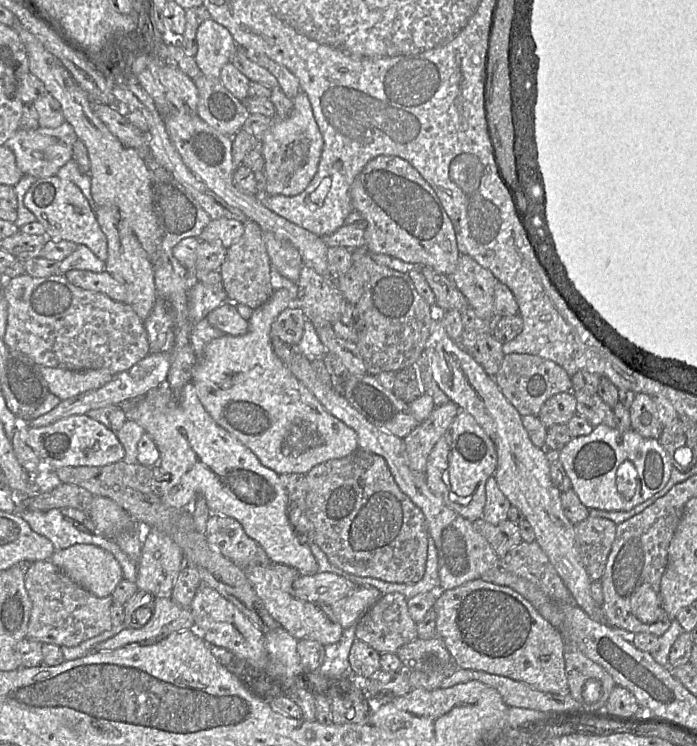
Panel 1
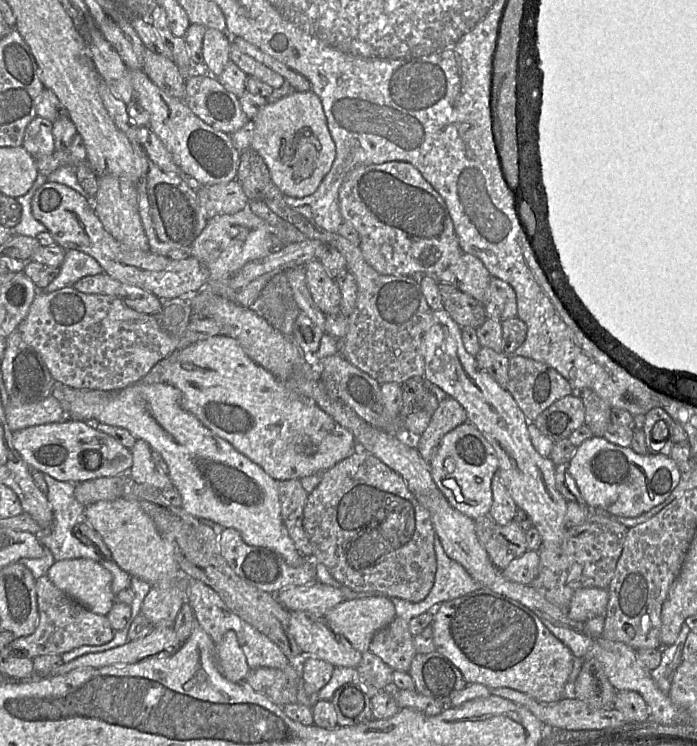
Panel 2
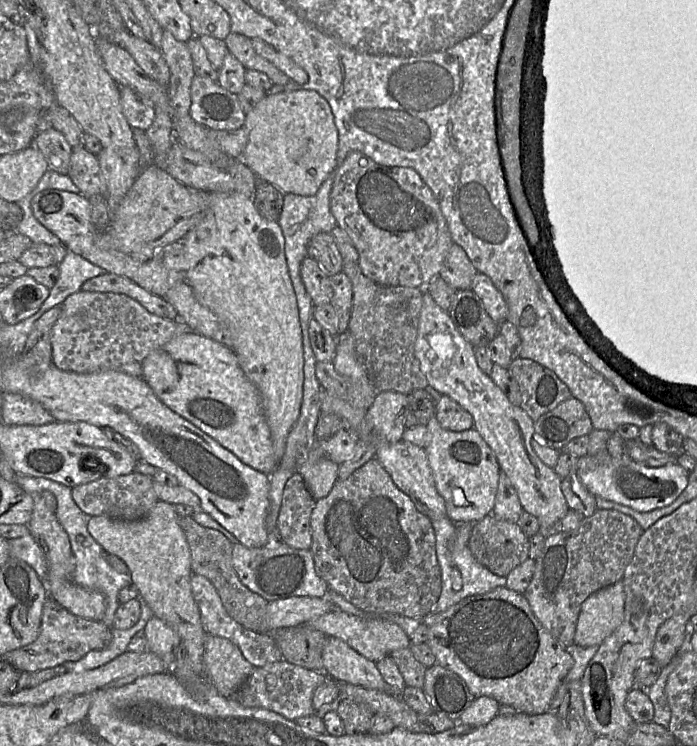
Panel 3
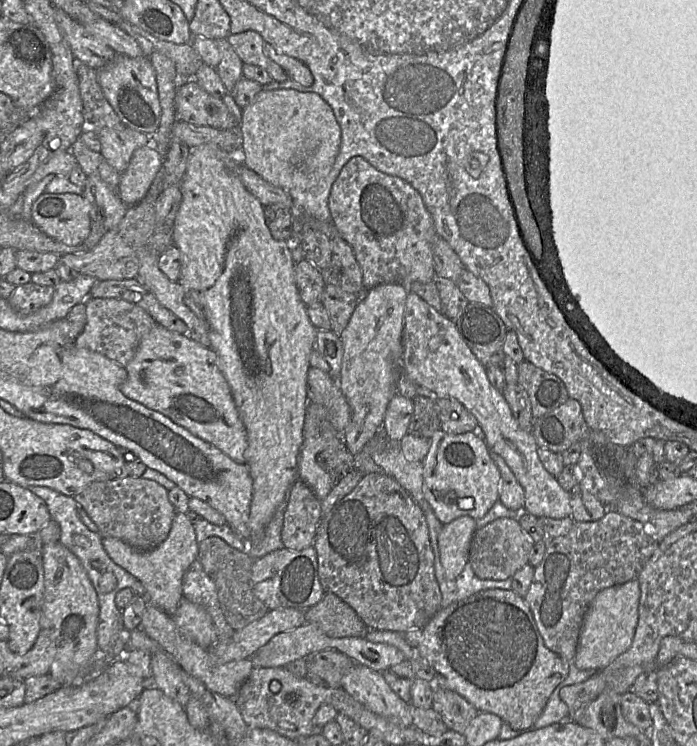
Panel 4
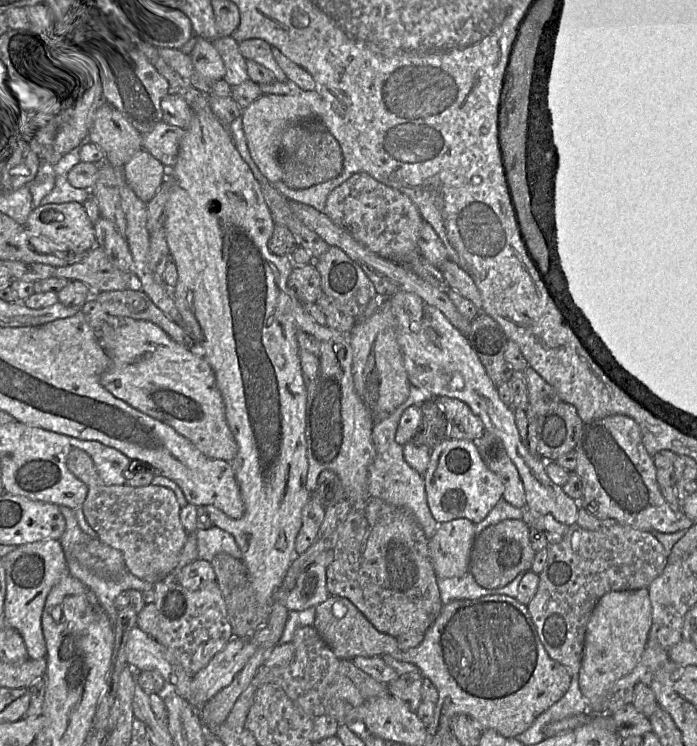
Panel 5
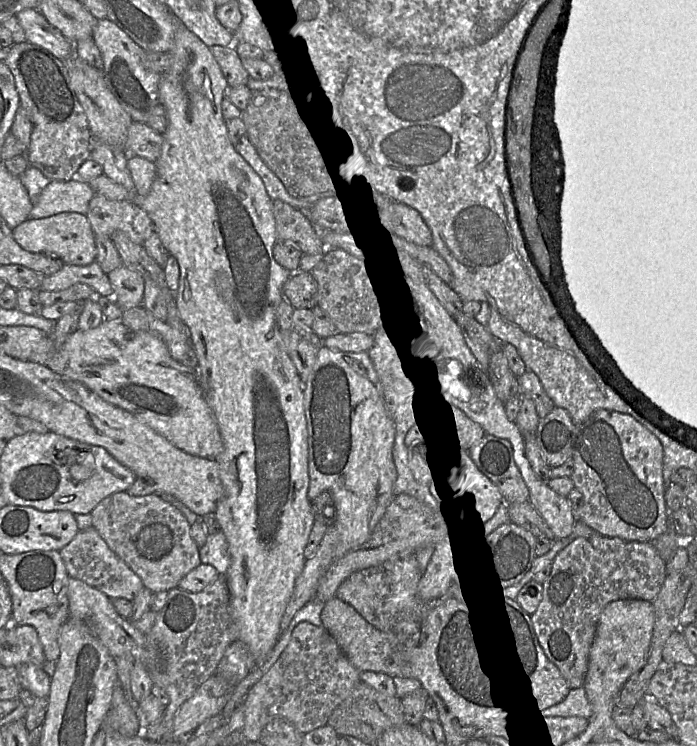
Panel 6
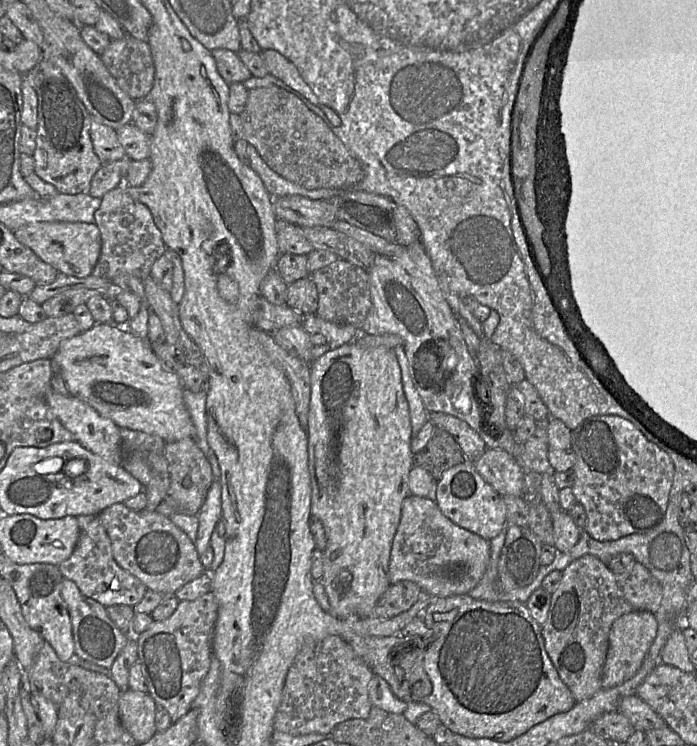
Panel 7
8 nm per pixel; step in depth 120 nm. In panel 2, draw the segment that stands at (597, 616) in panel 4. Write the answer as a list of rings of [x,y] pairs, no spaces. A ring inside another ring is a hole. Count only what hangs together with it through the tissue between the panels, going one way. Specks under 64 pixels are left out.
[[[607,588],[578,589],[569,604],[568,616],[580,624],[597,616],[605,616],[608,600]]]

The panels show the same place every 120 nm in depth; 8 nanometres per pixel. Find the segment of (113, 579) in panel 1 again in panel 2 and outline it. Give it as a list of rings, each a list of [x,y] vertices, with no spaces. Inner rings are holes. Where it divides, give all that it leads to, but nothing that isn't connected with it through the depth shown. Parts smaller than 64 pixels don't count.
[[[55,561],[47,576],[59,590],[96,614],[107,615],[115,603],[112,575],[97,561]]]

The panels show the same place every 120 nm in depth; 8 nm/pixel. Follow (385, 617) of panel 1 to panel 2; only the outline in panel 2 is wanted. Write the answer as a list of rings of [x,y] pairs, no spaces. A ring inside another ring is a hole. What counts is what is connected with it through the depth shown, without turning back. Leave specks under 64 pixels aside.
[[[396,616],[373,636],[369,651],[378,656],[393,670],[409,672],[416,654],[409,623]]]

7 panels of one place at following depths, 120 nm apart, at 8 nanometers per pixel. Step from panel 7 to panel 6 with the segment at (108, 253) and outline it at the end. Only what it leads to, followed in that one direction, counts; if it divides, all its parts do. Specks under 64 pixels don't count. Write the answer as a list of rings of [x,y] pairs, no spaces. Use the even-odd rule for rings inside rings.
[[[96,194],[89,202],[86,216],[95,237],[110,238],[115,231],[122,231],[134,243],[143,245],[155,232],[147,213],[130,200],[110,200]]]

